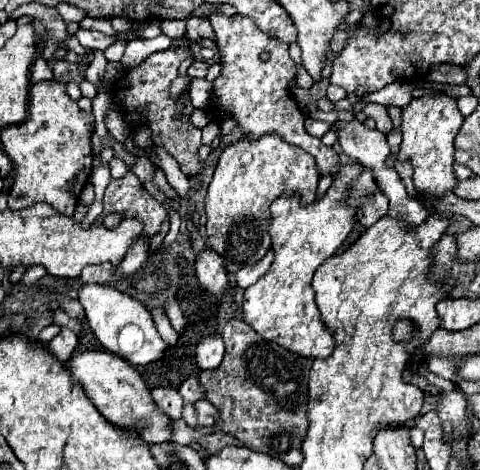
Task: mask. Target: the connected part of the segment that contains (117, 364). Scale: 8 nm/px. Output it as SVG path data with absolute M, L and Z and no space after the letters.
M74 350L74 354L64 362L66 370L70 372L70 378L74 386L80 386L86 396L92 400L96 410L110 420L112 424L128 430L136 430L146 444L158 444L170 438L170 418L162 414L152 398L150 390L136 372L134 366L130 366L124 358L118 358L110 352L94 352L94 350Z

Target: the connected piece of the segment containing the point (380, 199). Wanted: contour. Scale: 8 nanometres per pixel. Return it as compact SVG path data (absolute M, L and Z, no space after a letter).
M370 168L362 170L362 174L352 182L348 192L350 194L348 194L348 198L344 202L346 202L346 206L356 210L356 220L362 226L368 228L368 226L376 224L382 216L386 216L388 198L378 188Z

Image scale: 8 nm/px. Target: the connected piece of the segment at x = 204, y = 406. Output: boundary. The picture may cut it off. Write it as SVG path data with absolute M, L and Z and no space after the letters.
M198 400L198 402L194 402L194 408L196 408L198 426L212 426L212 422L216 422L218 410L216 410L208 400Z

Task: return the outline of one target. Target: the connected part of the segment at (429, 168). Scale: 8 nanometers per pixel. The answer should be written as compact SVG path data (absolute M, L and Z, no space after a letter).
M424 96L414 98L402 108L402 144L398 156L406 156L414 168L414 186L420 196L442 198L446 190L454 190L454 136L464 118L452 96Z

